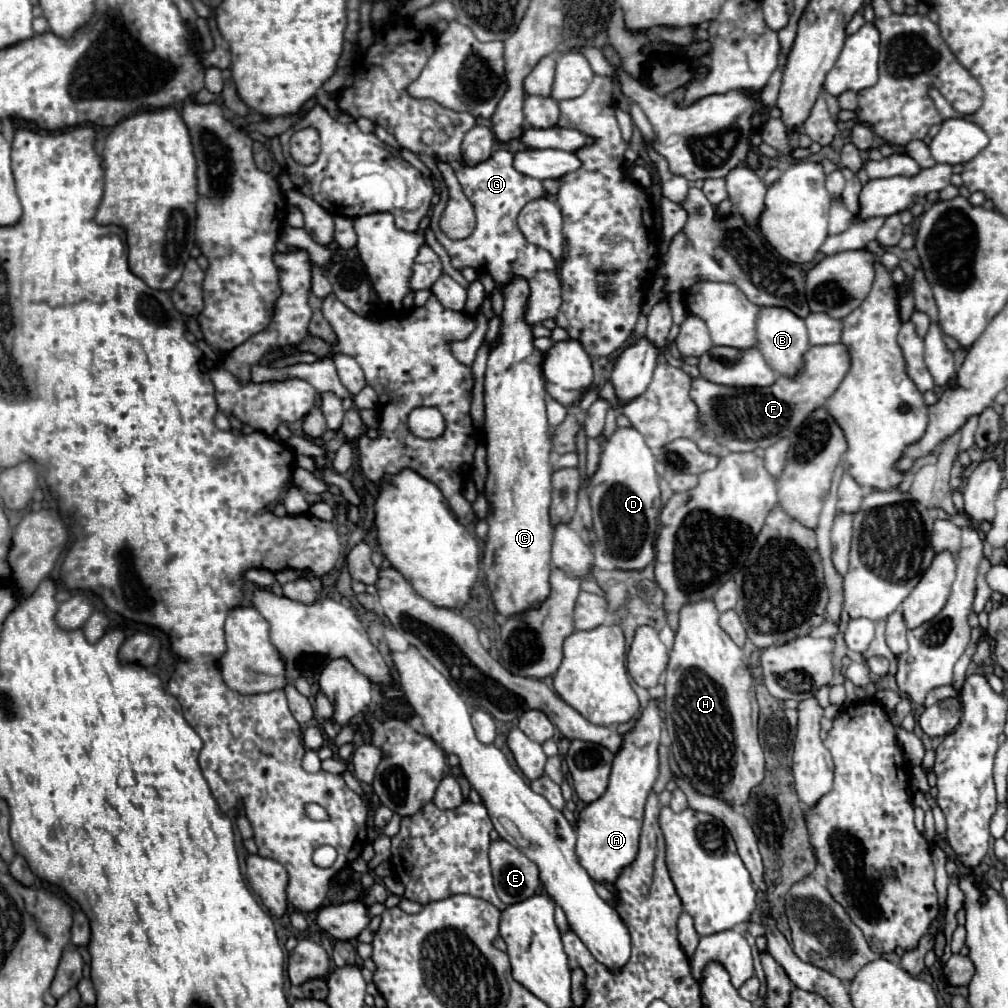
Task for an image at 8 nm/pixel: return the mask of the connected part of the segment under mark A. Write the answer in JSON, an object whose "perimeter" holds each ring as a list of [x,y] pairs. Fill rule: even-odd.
{"perimeter":[[[653,700],[643,710],[643,716],[637,722],[637,726],[629,734],[625,734],[621,752],[617,752],[613,760],[613,770],[611,770],[611,778],[605,794],[599,800],[587,804],[579,812],[575,854],[579,864],[591,876],[591,880],[599,884],[615,884],[623,868],[633,864],[637,856],[639,832],[643,822],[643,806],[645,806],[647,794],[651,792],[659,776],[659,756],[657,756],[659,734],[661,734],[659,704]]]}

